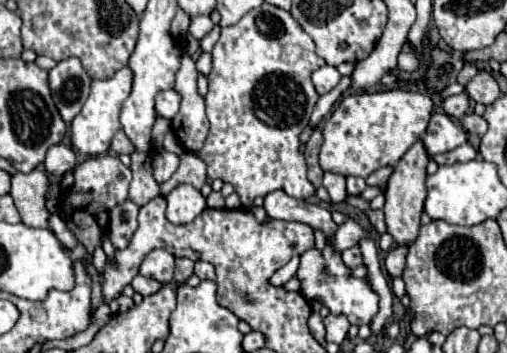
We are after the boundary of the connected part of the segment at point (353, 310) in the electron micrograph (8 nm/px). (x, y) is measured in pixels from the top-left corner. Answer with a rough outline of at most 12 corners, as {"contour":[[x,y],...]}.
{"contour":[[310,249],[296,277],[316,297],[356,327],[378,309],[376,293],[332,249]]}

